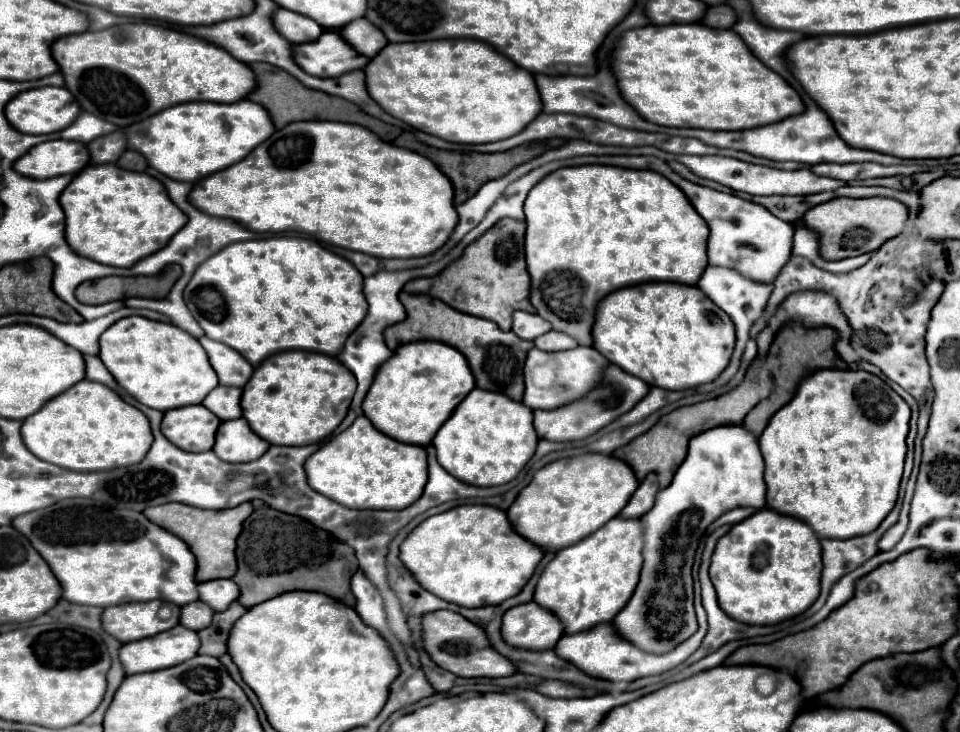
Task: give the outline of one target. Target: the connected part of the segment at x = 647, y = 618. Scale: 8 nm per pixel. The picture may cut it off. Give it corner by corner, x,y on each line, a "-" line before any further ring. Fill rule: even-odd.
718,426
690,440
688,456
676,470
672,484
656,494
652,510
642,516
644,564
640,582
628,604
612,622
624,640
644,652
664,654
698,630
692,564
700,536
718,516
734,508
764,508
766,486
762,472
764,462
758,440
742,426

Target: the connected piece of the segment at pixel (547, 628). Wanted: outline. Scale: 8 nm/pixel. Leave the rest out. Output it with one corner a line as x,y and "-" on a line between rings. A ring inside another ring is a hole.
526,602
504,614
500,634
502,640
514,648
542,652
556,646
562,636
562,624
536,602

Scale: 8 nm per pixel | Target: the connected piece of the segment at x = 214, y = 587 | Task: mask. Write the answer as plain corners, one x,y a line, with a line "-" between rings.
208,580
198,584
198,594
214,612
222,612
238,598
238,586
232,580

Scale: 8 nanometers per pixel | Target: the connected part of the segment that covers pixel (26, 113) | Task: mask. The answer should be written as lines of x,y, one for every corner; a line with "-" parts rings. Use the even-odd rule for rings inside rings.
44,86
20,92
6,104
6,118
8,122
24,134
52,134
68,128
76,116
80,114
80,104
76,104
74,96
68,92
68,88
56,88
56,86

